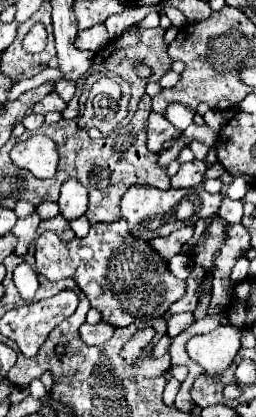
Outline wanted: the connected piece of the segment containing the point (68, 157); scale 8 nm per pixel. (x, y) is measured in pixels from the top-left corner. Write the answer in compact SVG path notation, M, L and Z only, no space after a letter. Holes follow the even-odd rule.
M144 94L140 98L138 110L132 118L132 122L124 130L116 130L110 136L104 136L102 140L92 140L86 132L86 128L76 128L76 120L60 120L56 124L44 124L38 134L44 134L52 138L58 144L58 154L60 154L60 164L58 172L54 178L48 180L38 180L34 176L26 176L26 200L30 200L34 206L40 206L44 200L56 202L60 194L62 182L66 178L78 178L82 186L88 190L88 222L98 224L98 222L116 222L120 220L120 198L122 194L132 186L132 184L148 184L156 186L162 190L170 188L170 180L166 176L166 170L158 168L158 154L148 152L146 148L146 120L150 114L150 96ZM32 178L32 180L30 180ZM90 182L90 184L88 184Z

